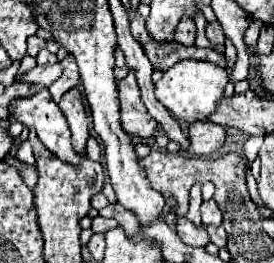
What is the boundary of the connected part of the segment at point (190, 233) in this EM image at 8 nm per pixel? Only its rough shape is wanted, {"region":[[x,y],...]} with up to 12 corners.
{"region":[[178,217],[176,233],[186,245],[210,243],[206,225]]}

